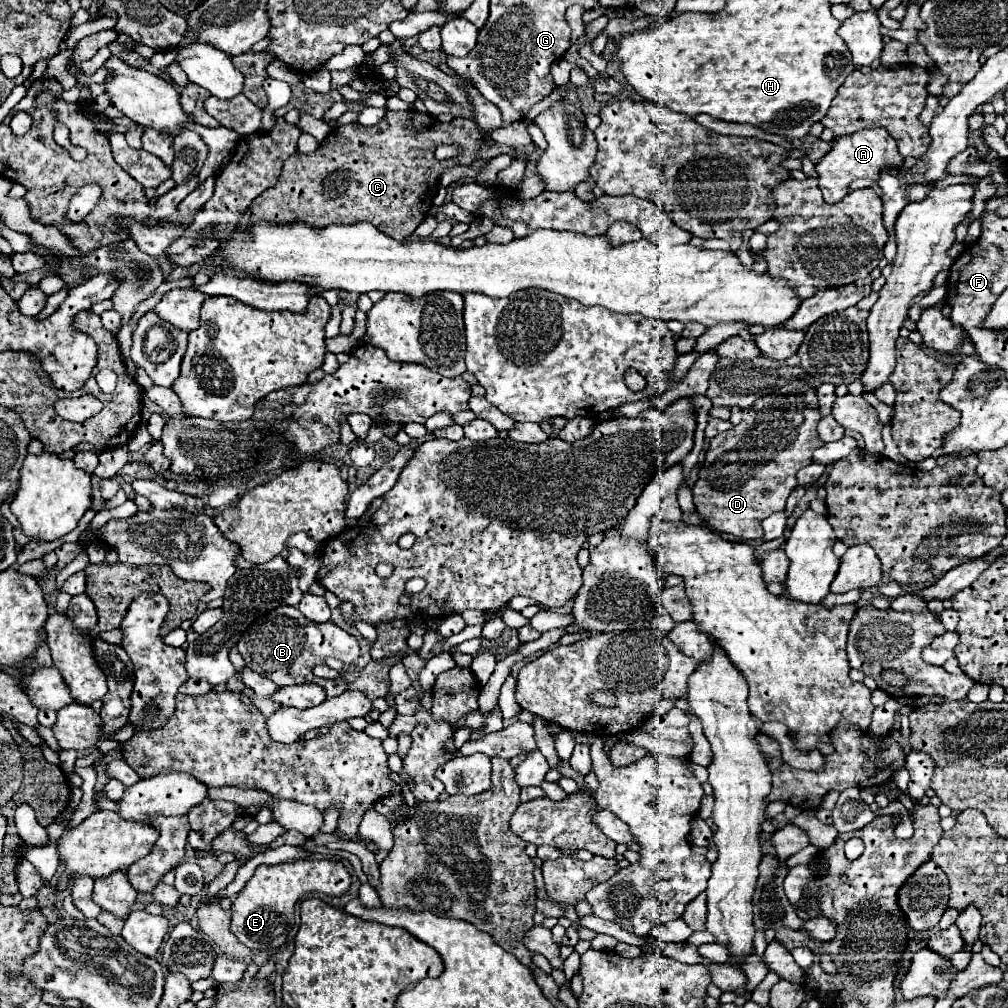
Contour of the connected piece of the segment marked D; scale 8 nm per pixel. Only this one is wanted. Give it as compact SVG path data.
M790 382L788 386L780 388L780 392L758 398L754 408L744 410L744 418L738 426L712 438L706 460L698 472L698 482L694 486L694 504L700 516L704 516L706 524L718 532L726 532L738 538L762 538L762 520L772 512L782 512L786 508L786 498L798 486L796 472L812 464L812 452L822 446L816 434L820 418L816 390L808 382Z

